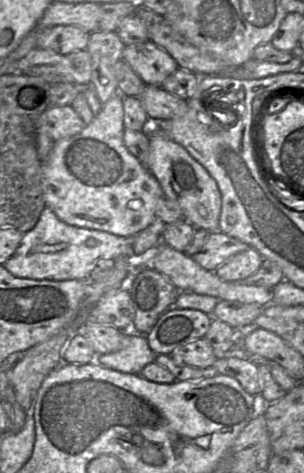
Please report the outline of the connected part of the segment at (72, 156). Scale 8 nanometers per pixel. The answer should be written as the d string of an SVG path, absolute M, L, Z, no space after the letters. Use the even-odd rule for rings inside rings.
M118 92L80 133L54 142L49 156L41 162L42 190L46 206L66 224L135 237L157 222L155 213L164 194L156 178L124 145L123 98Z

